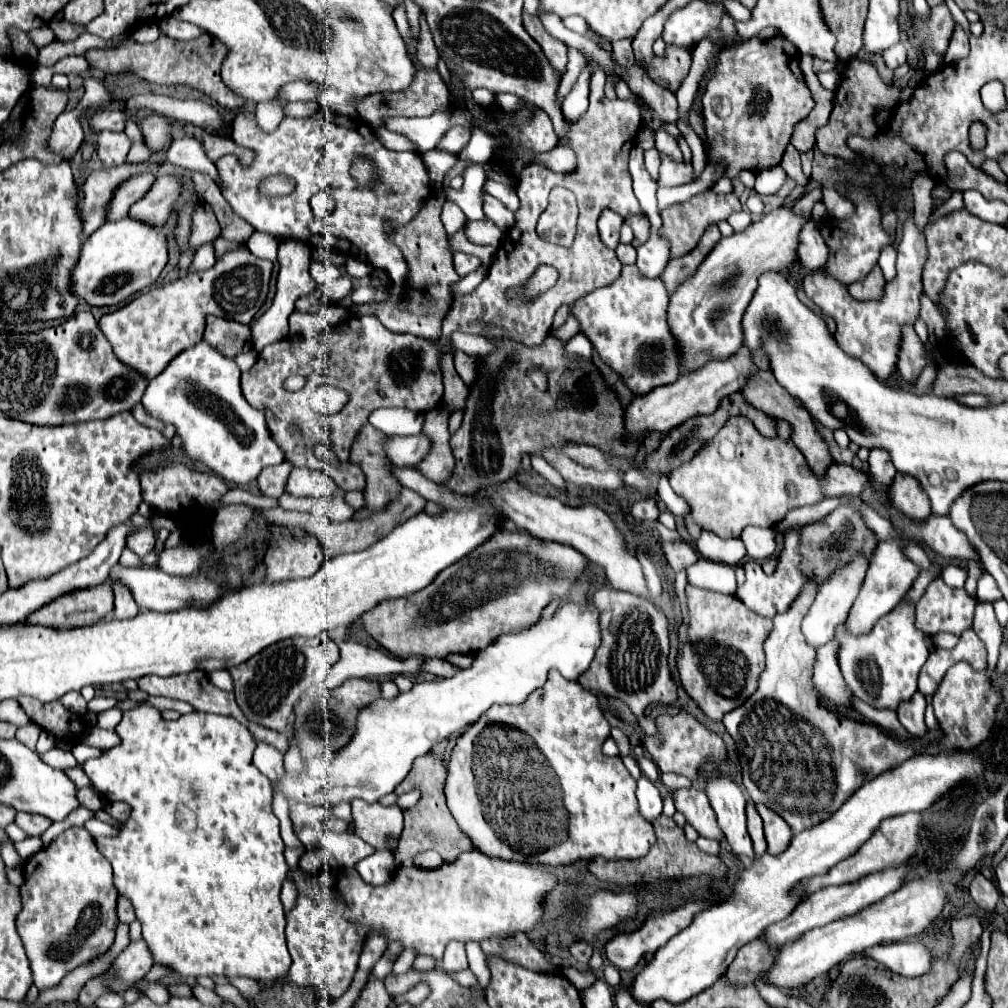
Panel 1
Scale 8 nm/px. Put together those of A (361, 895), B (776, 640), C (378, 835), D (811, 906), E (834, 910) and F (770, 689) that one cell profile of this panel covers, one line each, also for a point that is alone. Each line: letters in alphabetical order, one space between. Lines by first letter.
A
B F
C
D E

